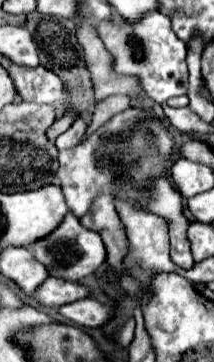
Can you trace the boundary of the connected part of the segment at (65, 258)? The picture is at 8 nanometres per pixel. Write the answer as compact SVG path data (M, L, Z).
M67 213L67 217L47 237L33 241L29 249L35 253L35 259L45 265L51 277L67 277L67 281L81 281L83 277L95 273L105 261L105 245L101 237L95 231L85 229L73 213Z

